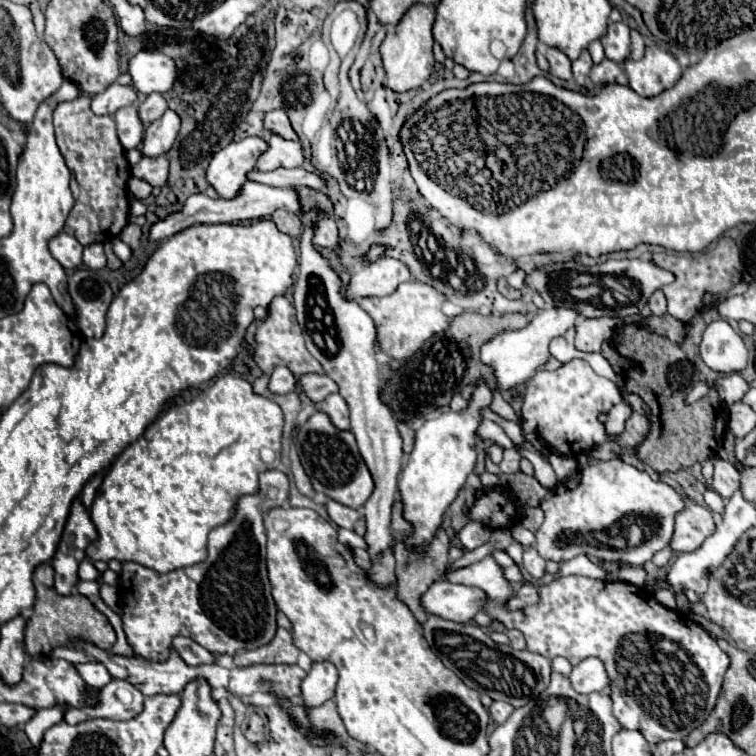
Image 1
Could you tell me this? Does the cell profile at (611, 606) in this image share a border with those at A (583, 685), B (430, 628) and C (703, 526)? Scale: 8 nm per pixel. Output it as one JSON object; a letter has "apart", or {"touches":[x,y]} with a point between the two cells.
{"A":{"touches":[602,664]},"B":{"touches":[538,653]},"C":"apart"}

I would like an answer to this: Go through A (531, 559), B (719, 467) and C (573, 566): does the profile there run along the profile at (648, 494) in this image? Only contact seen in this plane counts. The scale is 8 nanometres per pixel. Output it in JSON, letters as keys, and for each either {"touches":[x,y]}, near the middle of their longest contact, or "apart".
{"A":{"touches":[538,554]},"B":"apart","C":{"touches":[586,556]}}

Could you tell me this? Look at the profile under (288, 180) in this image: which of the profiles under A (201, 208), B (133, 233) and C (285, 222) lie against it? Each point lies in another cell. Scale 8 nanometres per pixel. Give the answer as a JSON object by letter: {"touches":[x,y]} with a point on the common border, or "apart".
{"A":{"touches":[272,186]},"B":"apart","C":"apart"}

